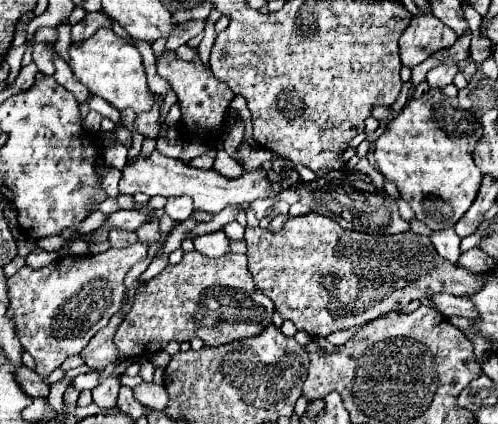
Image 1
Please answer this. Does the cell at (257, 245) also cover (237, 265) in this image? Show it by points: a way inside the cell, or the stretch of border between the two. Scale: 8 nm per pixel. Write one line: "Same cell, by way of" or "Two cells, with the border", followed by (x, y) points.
Two cells, with the border (245, 253), (248, 259), (248, 270), (254, 279), (256, 288), (264, 296), (268, 296), (272, 300), (275, 310)

